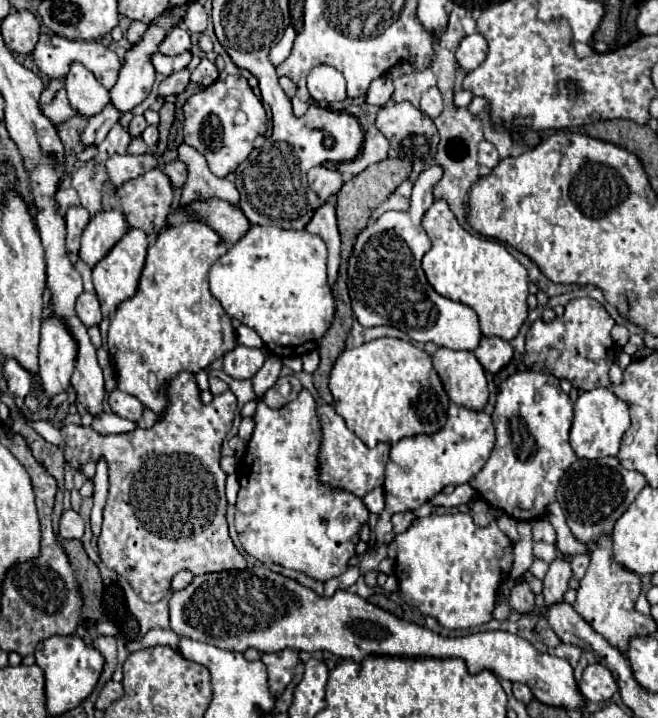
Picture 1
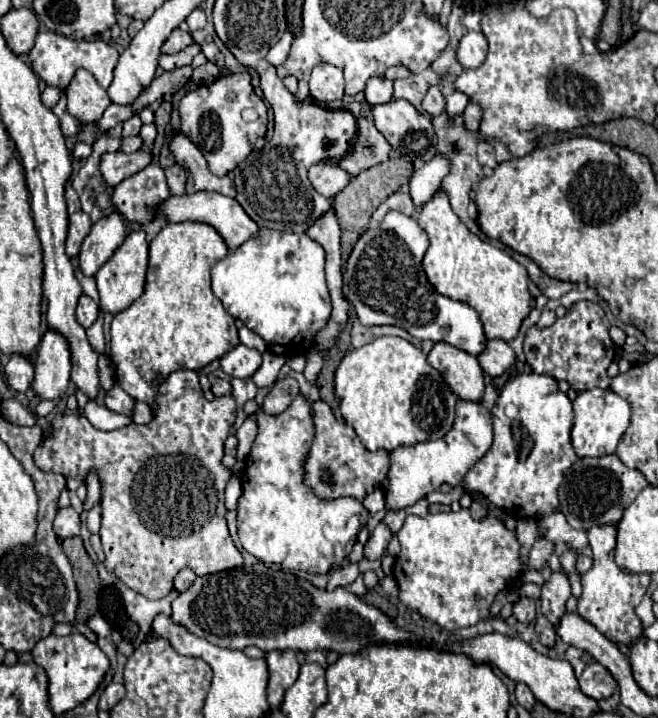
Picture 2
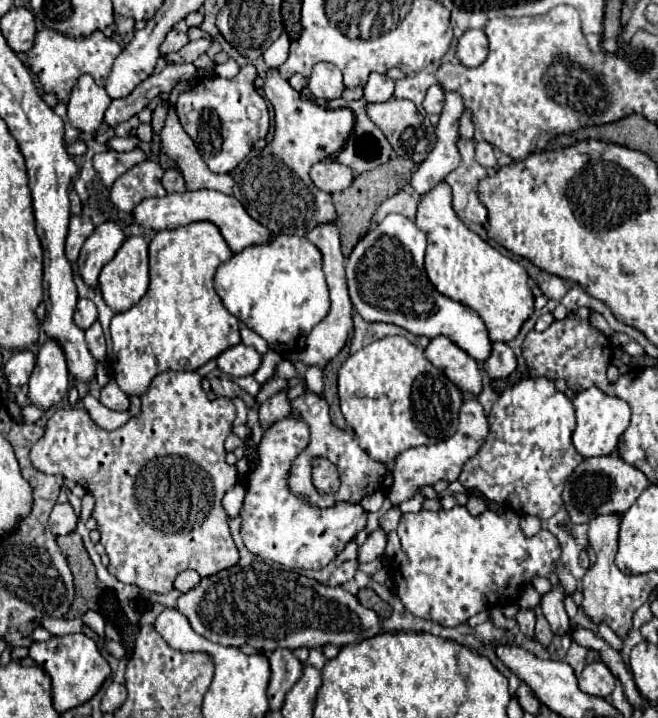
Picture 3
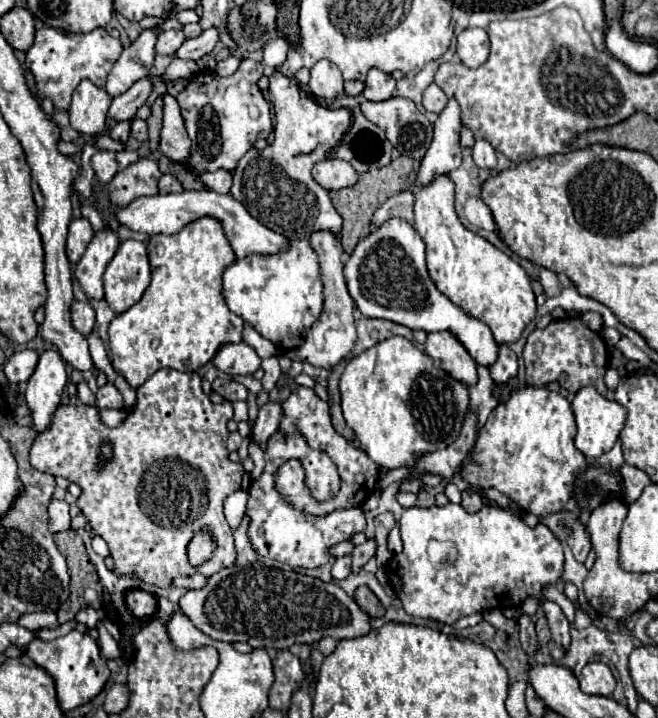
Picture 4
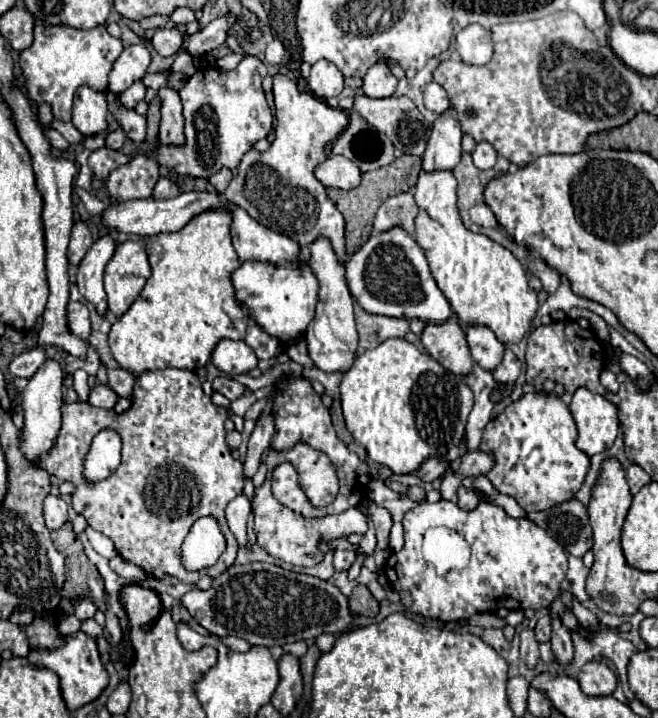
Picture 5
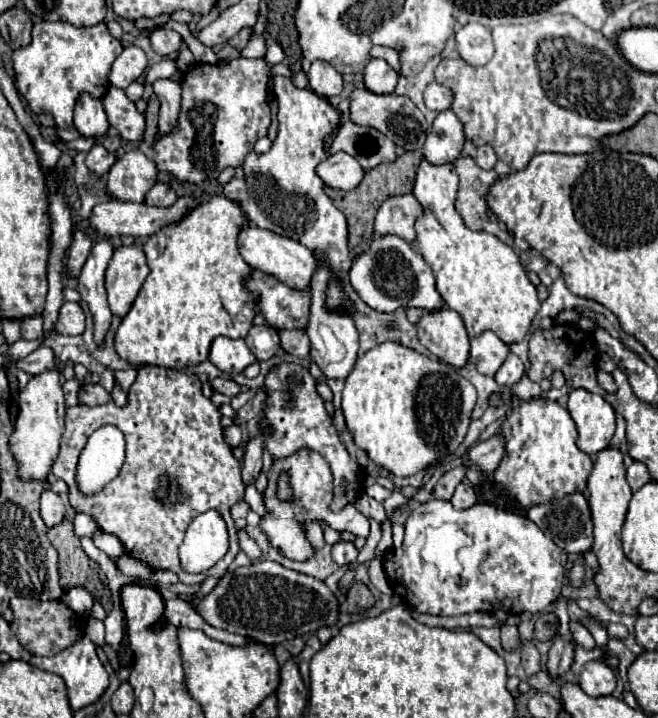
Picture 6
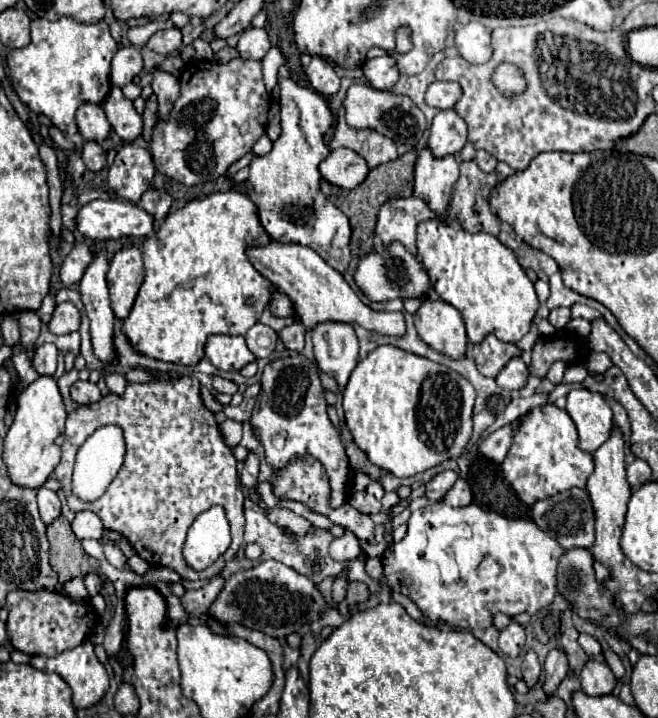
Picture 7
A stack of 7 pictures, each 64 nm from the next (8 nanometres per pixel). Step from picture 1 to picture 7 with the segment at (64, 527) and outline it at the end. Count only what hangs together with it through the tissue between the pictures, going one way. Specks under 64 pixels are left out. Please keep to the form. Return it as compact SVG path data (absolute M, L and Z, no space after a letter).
M42 486L36 494L36 500L38 500L38 510L40 510L44 524L50 524L54 518L60 516L60 500L56 492Z

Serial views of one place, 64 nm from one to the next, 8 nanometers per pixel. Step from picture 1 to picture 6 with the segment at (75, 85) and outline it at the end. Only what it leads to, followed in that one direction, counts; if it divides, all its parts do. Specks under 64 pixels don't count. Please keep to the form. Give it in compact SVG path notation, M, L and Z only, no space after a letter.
M84 94L74 108L74 126L86 138L100 138L108 132L108 118L102 108L102 100L92 100Z

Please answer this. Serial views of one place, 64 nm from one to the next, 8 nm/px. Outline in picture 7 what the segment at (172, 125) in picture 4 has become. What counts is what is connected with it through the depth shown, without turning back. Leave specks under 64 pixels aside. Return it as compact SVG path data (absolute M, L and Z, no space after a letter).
M154 68L152 74L152 90L158 96L158 114L160 118L168 116L176 96L180 96L180 84L178 78L162 68Z

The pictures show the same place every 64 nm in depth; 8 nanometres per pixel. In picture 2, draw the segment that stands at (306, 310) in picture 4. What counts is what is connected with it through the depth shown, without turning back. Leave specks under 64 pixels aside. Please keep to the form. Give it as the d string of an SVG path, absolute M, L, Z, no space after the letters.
M262 228L258 236L230 252L212 268L212 292L220 298L230 316L264 338L270 352L286 358L296 354L304 356L304 350L312 346L314 334L324 328L330 314L330 296L324 280L324 250L306 234L286 234Z

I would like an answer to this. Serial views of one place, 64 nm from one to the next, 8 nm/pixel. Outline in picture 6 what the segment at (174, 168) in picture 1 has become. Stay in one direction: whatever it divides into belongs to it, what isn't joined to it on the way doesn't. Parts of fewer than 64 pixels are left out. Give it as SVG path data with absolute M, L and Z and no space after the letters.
M156 184L152 190L148 190L148 194L144 196L144 204L148 206L158 206L158 208L166 208L172 206L176 202L176 192L168 186L168 184Z

